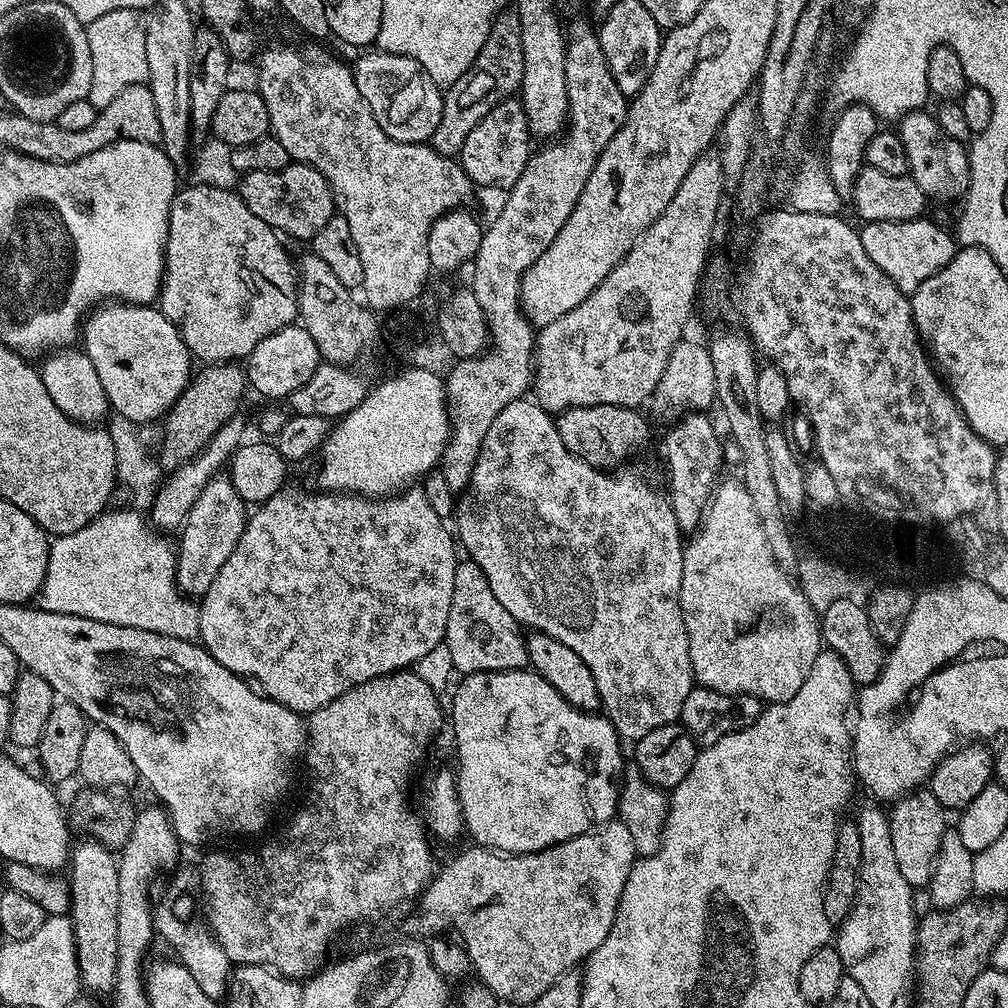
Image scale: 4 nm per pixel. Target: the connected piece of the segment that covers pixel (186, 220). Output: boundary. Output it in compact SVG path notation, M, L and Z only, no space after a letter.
M192 182L189 188L181 187L177 191L176 197L172 199L170 214L168 215L168 237L164 247L164 277L160 279L158 307L163 316L170 318L170 322L174 322L174 326L182 334L189 352L197 361L204 364L227 364L243 361L254 350L254 346L258 346L258 342L262 338L289 327L297 319L300 311L298 298L296 297L298 268L294 263L294 256L292 260L291 254L284 249L283 242L285 243L275 228L272 228L266 222L262 222L262 218L250 214L246 202L242 202L239 191L231 188L219 189L199 182Z

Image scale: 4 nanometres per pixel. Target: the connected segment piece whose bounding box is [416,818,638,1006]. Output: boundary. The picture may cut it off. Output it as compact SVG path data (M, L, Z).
M613 818L607 824L600 825L599 828L583 832L572 840L544 848L541 852L505 854L493 852L491 848L471 847L466 849L461 856L454 857L441 872L439 869L429 880L427 888L418 897L420 917L417 918L416 924L424 932L436 932L443 924L449 924L454 931L460 932L461 938L459 937L459 939L462 941L467 959L469 961L472 959L472 968L480 975L479 983L483 987L489 988L497 1001L509 1000L512 1004L532 1006L540 995L546 993L550 986L554 986L555 980L559 976L565 972L573 971L581 962L587 961L592 952L598 950L598 946L602 946L602 942L606 942L606 934L610 934L610 926L614 926L614 918L620 905L622 890L626 886L626 878L630 878L632 865L638 859L634 850L634 838L630 838L630 830L626 830L626 826L620 819Z

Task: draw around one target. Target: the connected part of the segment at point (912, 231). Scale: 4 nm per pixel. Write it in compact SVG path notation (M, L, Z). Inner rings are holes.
M929 218L907 220L906 222L867 222L859 229L862 246L866 254L870 254L870 262L898 286L898 290L911 294L930 278L930 274L938 274L942 266L954 258L958 251L958 241L951 231L948 232L940 224Z

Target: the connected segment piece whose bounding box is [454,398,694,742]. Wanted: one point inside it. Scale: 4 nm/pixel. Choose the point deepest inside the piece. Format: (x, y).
(593, 557)

